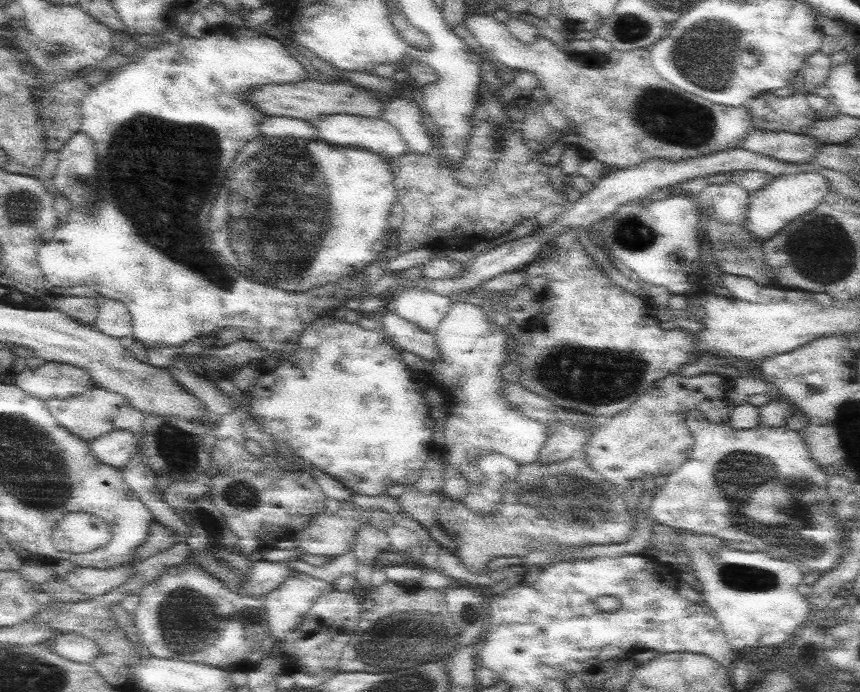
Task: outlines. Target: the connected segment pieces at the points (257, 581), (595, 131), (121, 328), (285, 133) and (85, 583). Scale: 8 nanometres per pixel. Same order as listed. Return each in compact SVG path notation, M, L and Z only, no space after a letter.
M264 559L254 561L251 570L250 578L246 580L244 590L240 591L240 594L256 598L274 592L276 588L282 586L282 582L286 582L288 576L292 576L296 572L287 562Z
M476 13L464 18L464 26L470 30L486 54L496 63L506 64L508 70L530 71L536 74L548 94L549 102L568 118L564 132L572 132L580 137L580 146L592 152L593 157L603 162L605 166L616 166L618 169L634 168L649 160L667 160L680 162L697 156L706 156L723 150L734 149L748 133L753 130L752 109L750 104L742 107L727 107L714 104L690 92L675 87L662 78L652 66L651 52L648 47L619 51L612 49L606 54L604 62L598 58L596 63L588 60L572 58L552 40L544 38L538 32L538 40L529 46L516 39L506 23L498 22L493 15Z
M100 296L100 314L96 317L94 326L104 334L124 338L132 336L133 318L129 308L122 301Z
M266 116L261 122L261 136L320 140L319 130L311 121L286 116Z
M122 565L111 569L100 570L92 567L76 567L65 576L71 588L86 596L102 596L112 589L130 581L135 566Z

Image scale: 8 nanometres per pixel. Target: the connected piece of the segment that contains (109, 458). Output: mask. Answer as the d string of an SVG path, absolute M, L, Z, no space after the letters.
M118 429L90 442L90 452L102 464L122 469L136 453L136 438L132 431Z

